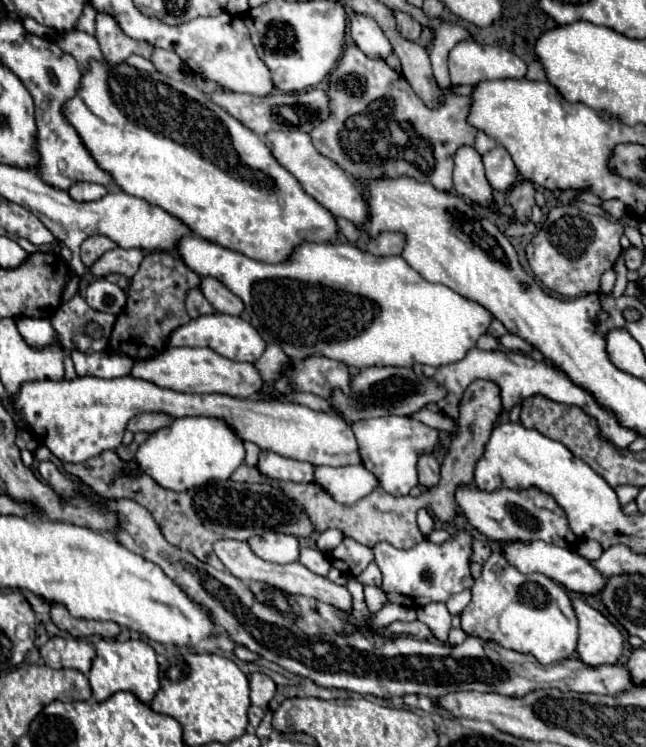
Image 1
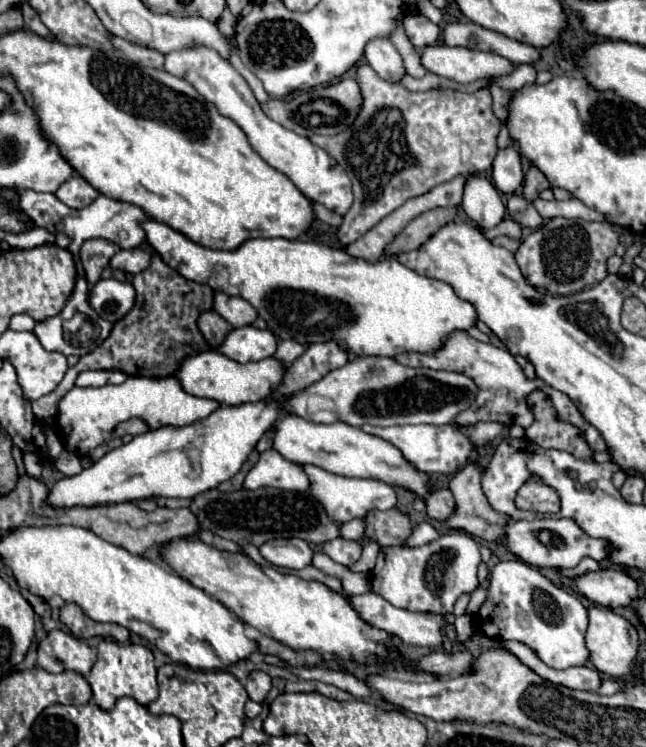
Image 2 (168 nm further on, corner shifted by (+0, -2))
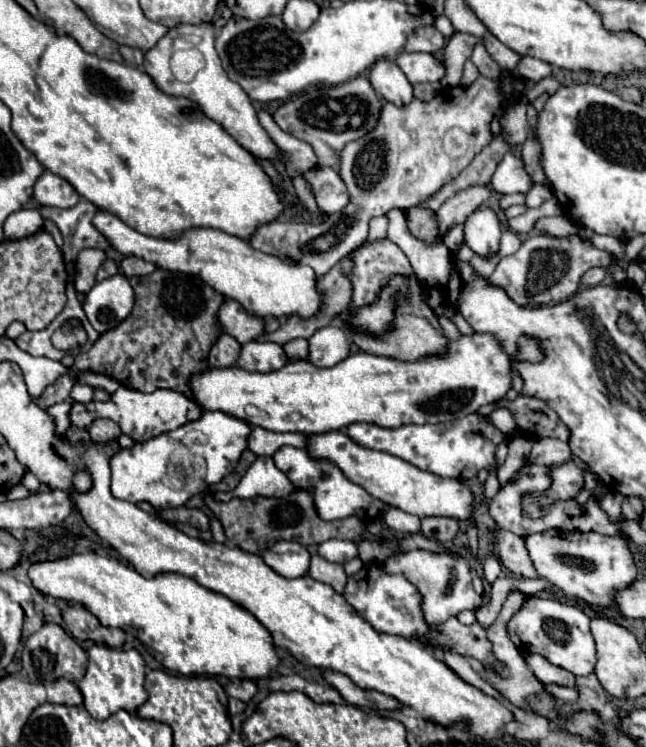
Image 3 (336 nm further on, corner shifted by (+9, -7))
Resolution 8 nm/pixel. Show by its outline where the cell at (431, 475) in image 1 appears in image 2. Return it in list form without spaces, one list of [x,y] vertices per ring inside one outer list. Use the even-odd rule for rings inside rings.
[[[436,488],[426,498],[426,514],[438,522],[446,522],[454,514],[454,510],[456,510],[456,502],[450,490]]]

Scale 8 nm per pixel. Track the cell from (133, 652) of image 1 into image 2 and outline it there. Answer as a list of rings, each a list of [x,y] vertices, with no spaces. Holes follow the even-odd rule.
[[[102,640],[98,644],[98,658],[88,676],[88,684],[92,686],[93,700],[102,710],[112,710],[118,698],[134,698],[138,704],[148,706],[158,696],[156,684],[156,666],[154,654],[142,644],[120,646],[114,640]]]

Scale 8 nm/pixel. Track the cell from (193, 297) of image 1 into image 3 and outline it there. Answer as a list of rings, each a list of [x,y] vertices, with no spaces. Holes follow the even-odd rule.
[[[221,333],[209,351],[209,365],[211,367],[233,367],[239,355],[239,347],[241,345],[235,337]]]

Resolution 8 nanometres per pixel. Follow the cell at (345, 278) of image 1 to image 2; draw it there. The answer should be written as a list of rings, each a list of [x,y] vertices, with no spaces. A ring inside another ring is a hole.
[[[144,220],[140,226],[146,232],[146,242],[164,258],[164,262],[168,262],[168,266],[172,266],[172,270],[188,280],[208,284],[212,290],[248,300],[258,310],[258,316],[268,322],[270,332],[274,332],[280,340],[296,340],[302,344],[336,340],[356,356],[394,358],[396,354],[410,350],[432,354],[444,344],[450,332],[468,330],[476,322],[474,306],[466,300],[460,300],[450,284],[420,276],[402,266],[396,258],[370,264],[366,260],[348,256],[340,248],[334,250],[312,240],[284,238],[250,238],[236,250],[210,250],[188,240],[184,234],[166,224]]]

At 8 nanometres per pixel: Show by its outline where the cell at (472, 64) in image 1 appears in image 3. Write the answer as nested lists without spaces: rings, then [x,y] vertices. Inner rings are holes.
[[[401,53],[397,57],[399,69],[411,83],[441,81],[445,77],[445,65],[431,53]]]

